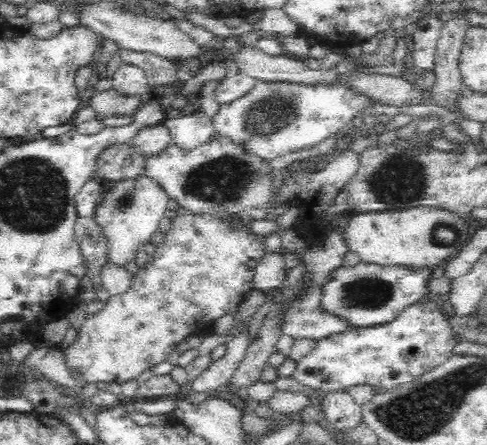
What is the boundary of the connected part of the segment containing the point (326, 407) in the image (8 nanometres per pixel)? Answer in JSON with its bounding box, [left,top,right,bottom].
[320,391,362,429]

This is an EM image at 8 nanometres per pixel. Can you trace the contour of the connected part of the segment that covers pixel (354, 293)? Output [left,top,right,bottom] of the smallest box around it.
[321,262,436,328]

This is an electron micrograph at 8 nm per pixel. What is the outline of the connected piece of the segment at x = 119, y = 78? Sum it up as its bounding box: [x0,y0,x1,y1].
[111,63,150,96]

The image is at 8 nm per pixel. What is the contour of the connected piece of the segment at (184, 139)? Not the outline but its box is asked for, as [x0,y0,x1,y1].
[162,110,214,154]

